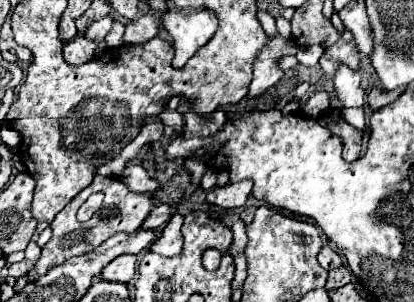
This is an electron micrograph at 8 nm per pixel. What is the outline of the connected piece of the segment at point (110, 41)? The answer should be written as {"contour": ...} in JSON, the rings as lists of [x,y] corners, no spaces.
{"contour":[[[115,17],[115,25],[112,26],[111,31],[107,35],[106,44],[109,48],[117,48],[123,45],[121,36],[124,34],[125,25],[122,22],[120,22],[119,25],[117,25],[117,23],[119,23],[119,19]]]}

